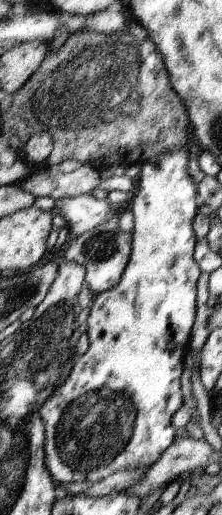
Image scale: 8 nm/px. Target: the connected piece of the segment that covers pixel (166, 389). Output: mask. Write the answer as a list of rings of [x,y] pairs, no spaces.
[[[188,148],[166,152],[158,157],[156,163],[143,163],[141,166],[138,193],[134,195],[128,209],[134,213],[134,241],[133,257],[130,260],[125,273],[121,277],[121,283],[116,288],[108,292],[97,294],[91,303],[90,315],[87,319],[84,331],[89,337],[89,346],[81,357],[74,364],[73,371],[70,372],[68,380],[59,388],[54,388],[48,398],[37,409],[38,415],[45,424],[45,466],[52,474],[52,479],[60,482],[82,483],[82,481],[98,481],[108,477],[111,473],[123,469],[136,469],[146,466],[150,467],[160,456],[173,444],[176,437],[174,429],[170,427],[172,415],[180,409],[182,405],[182,391],[180,391],[180,373],[182,373],[182,359],[186,353],[186,341],[190,341],[190,333],[196,321],[196,281],[200,277],[200,269],[194,261],[194,243],[197,234],[193,230],[194,216],[196,209],[196,187],[194,181],[188,177]]]

